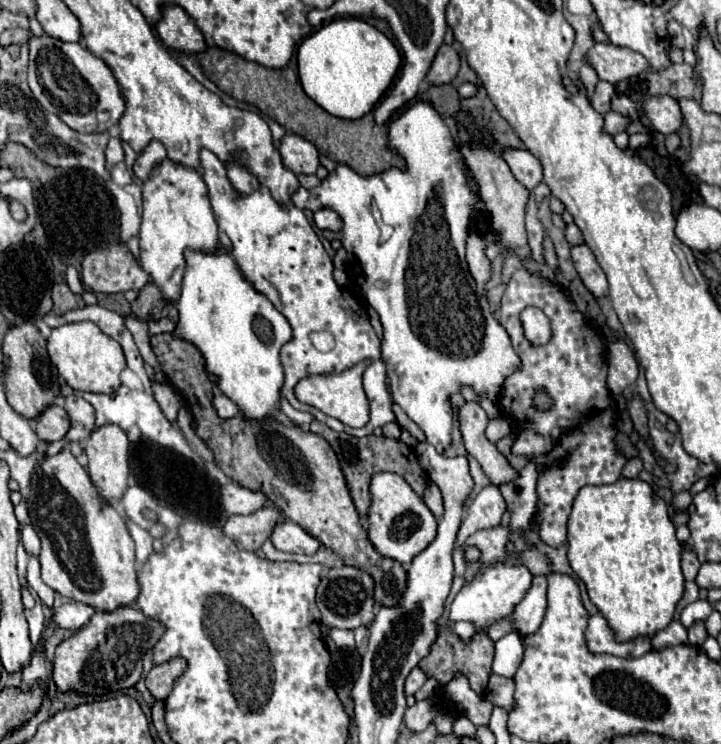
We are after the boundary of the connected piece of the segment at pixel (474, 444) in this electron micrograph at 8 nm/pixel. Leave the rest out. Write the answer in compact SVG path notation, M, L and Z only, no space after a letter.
M464 402L464 406L458 408L458 422L460 422L460 432L462 432L468 454L480 462L480 466L486 472L486 476L490 478L490 482L500 486L500 484L512 480L512 476L516 476L516 472L512 470L508 460L496 450L496 446L490 444L484 436L488 416L480 408L480 404Z

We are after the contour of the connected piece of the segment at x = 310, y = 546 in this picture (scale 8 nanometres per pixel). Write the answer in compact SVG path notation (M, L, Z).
M288 520L282 524L276 524L270 540L278 550L308 554L308 556L314 554L322 546L312 534L308 534L304 528L300 528L294 522L288 522Z

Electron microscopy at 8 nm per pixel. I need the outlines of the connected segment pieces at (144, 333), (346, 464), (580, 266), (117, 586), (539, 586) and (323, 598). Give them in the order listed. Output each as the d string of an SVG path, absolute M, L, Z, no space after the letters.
M132 314L124 316L124 320L126 320L126 328L128 328L128 330L132 332L132 336L134 336L134 342L136 342L136 346L138 346L138 350L140 350L140 354L142 354L144 362L146 362L146 364L150 364L150 366L154 368L154 376L156 376L160 382L166 382L166 378L164 378L162 370L158 368L156 356L154 356L154 352L152 352L152 348L150 348L148 322L146 322L146 320L142 320L142 318L136 318L136 316L132 316Z
M312 420L310 432L320 434L332 446L332 450L338 454L340 468L344 472L344 478L346 478L350 496L352 496L354 506L356 506L356 512L360 514L362 520L368 518L370 500L372 500L370 498L370 480L378 472L394 472L394 474L400 474L408 484L412 484L412 490L418 496L424 496L424 490L428 486L428 474L422 470L422 466L418 464L416 454L404 442L394 440L394 438L388 438L388 436L374 436L374 434L364 436L364 438L356 438L356 436L350 436L346 432L334 432L332 428L328 428L326 424L322 424L318 420Z
M574 244L570 248L572 254L572 262L576 266L578 276L582 278L582 282L586 284L586 288L596 296L602 298L608 294L608 282L606 282L606 274L602 272L600 264L596 262L594 252L588 248L588 244Z
M64 448L54 456L42 456L36 472L30 478L30 492L26 496L30 522L36 534L42 540L40 566L42 580L54 588L58 594L68 596L76 602L90 604L98 610L112 612L118 606L128 606L136 600L138 580L136 580L136 564L134 564L134 542L128 534L124 518L100 496L98 488L92 484L84 466L78 464L74 454Z
M532 576L530 590L522 598L522 602L514 608L510 618L504 618L496 624L492 624L486 634L496 642L508 632L518 632L520 636L532 634L538 630L542 618L546 612L546 578L544 576Z
M336 566L320 580L316 606L328 628L354 630L358 626L368 626L374 620L374 578L356 566Z

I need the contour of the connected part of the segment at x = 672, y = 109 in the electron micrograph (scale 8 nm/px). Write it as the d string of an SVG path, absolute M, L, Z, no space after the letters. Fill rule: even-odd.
M656 96L642 100L642 110L660 134L674 134L684 124L684 116L678 108L678 102L670 96Z

